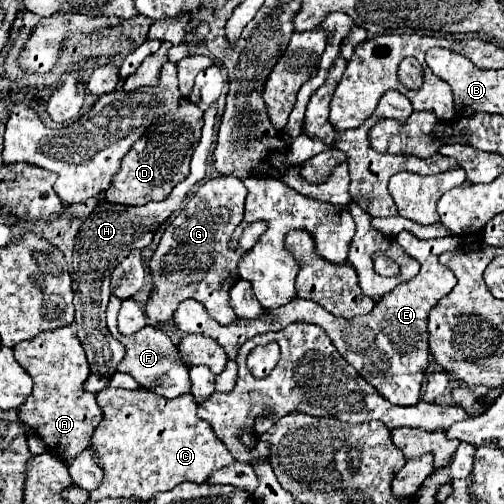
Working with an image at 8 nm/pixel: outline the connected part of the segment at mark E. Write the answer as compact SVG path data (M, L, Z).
M400 232L396 236L398 244L410 254L414 260L420 262L420 274L414 276L410 282L404 282L402 286L394 288L392 292L384 294L374 310L366 316L354 316L350 320L346 318L336 318L330 316L322 306L310 300L302 298L292 298L286 306L274 308L274 310L264 310L258 318L254 320L238 320L228 326L222 326L214 322L204 306L194 300L184 300L174 312L174 324L180 332L184 334L202 334L214 338L228 354L228 358L234 358L238 352L238 346L256 334L262 332L278 332L286 328L292 322L314 322L324 328L324 332L330 336L332 344L336 350L346 358L356 372L370 382L380 396L388 398L388 402L396 406L412 406L420 400L420 390L422 382L426 378L426 368L428 368L428 312L430 308L456 286L456 276L450 272L446 266L438 262L440 254L454 250L456 246L462 244L460 236L446 236L446 238L434 238L434 240L420 240L412 232Z

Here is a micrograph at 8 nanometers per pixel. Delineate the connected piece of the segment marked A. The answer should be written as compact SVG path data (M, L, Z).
M74 326L40 332L32 340L20 342L14 346L14 358L34 380L32 394L18 406L20 420L40 436L50 454L62 458L64 464L70 466L74 456L90 446L92 432L102 422L102 410L96 402L96 394L84 390L90 366Z

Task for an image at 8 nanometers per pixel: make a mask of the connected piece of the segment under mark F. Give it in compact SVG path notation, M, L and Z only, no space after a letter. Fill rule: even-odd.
M117 296L110 298L107 311L106 311L106 323L107 328L110 330L110 334L124 344L126 348L126 356L122 358L122 362L118 364L118 370L120 372L126 372L130 374L142 388L148 388L148 390L154 390L166 398L176 398L182 394L187 394L191 389L191 382L189 376L188 367L178 362L178 354L174 354L174 344L172 340L156 326L144 326L140 328L136 334L132 336L122 336L118 332L117 316L119 309L121 308L122 300Z

